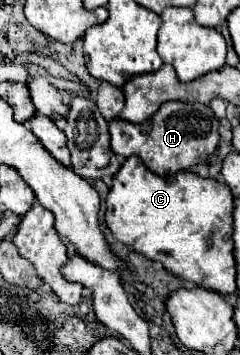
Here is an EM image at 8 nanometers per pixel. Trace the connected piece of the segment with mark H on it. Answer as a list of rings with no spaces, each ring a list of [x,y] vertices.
[[[164,102],[160,110],[144,124],[114,118],[110,124],[112,150],[120,156],[140,156],[142,162],[158,176],[170,176],[180,170],[192,170],[198,162],[206,162],[218,146],[218,126],[212,110],[204,104]]]

